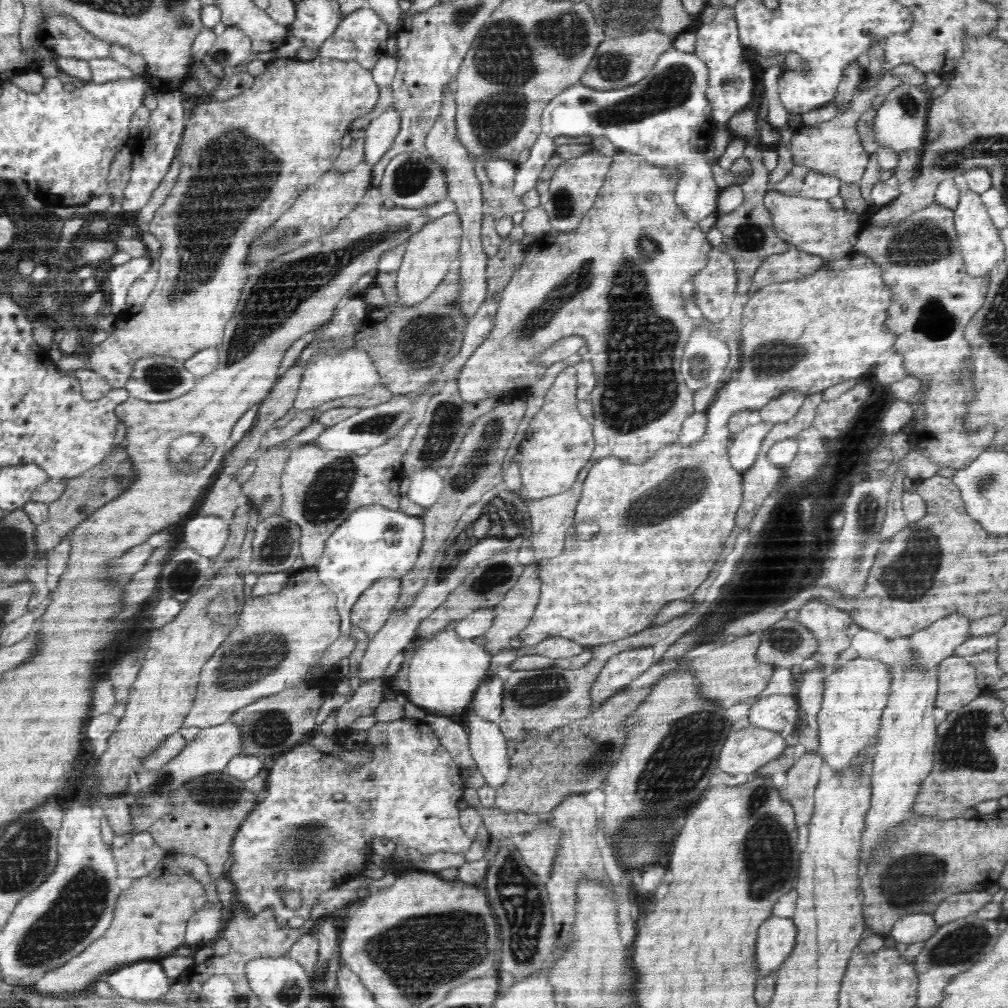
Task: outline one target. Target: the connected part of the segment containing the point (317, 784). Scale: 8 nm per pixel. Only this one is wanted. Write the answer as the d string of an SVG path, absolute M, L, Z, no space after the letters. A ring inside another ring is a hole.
M426 720L378 721L368 730L350 728L336 732L334 737L340 748L348 752L372 752L372 760L365 764L350 764L340 756L323 753L308 743L276 757L270 778L267 778L268 796L264 802L258 802L238 828L231 848L232 865L227 877L235 887L238 910L260 914L266 908L272 908L276 916L274 920L281 927L298 928L310 918L320 894L362 876L370 862L368 858L372 858L372 844L376 838L392 840L402 848L414 848L422 854L452 851L465 855L473 843L474 838L463 830L459 821L466 791L460 781L461 768L453 762ZM370 774L374 774L374 780L368 780ZM282 890L300 892L300 896L306 894L306 914L290 910L282 900Z

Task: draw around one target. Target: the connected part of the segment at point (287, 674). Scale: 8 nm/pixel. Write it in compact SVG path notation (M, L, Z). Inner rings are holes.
M315 567L309 570L308 582L290 582L278 594L268 594L262 598L246 600L234 632L230 633L226 642L214 652L203 667L194 706L192 706L190 714L186 716L184 725L203 729L224 724L233 713L247 704L302 685L319 688L323 690L324 694L332 693L336 683L343 678L337 670L332 669L320 674L313 674L314 672L310 672L310 670L312 670L312 664L318 662L322 652L338 640L340 616L336 612L336 596L318 580L318 573L314 572Z

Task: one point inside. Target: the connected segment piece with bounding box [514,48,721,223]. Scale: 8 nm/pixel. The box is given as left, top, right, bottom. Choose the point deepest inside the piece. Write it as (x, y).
(666, 117)

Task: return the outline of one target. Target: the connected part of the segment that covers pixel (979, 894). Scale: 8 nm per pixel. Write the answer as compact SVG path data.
M986 890L957 893L945 899L934 911L933 917L937 925L948 924L979 911L992 900L993 896Z

